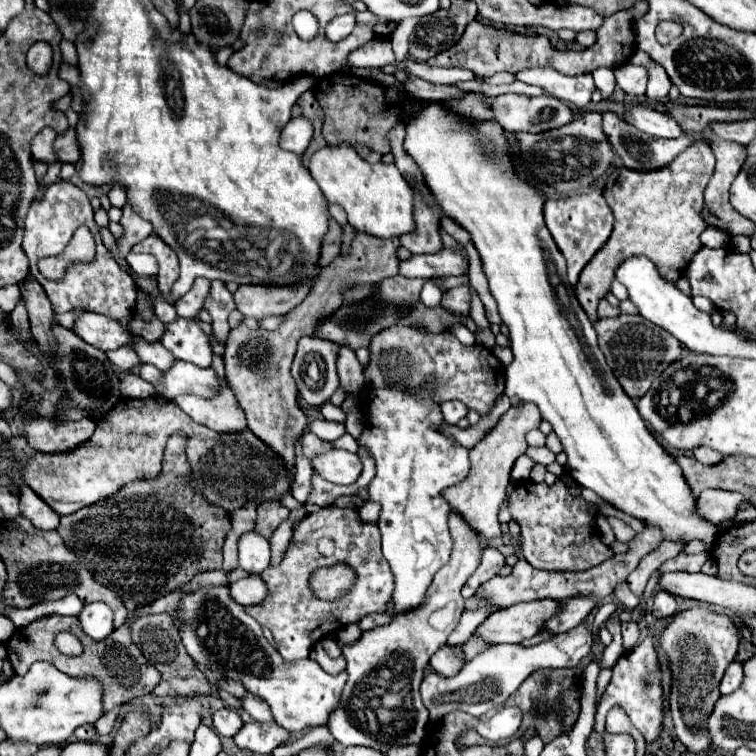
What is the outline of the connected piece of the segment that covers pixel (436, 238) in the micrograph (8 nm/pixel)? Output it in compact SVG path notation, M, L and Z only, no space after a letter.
M417 191L415 193L415 221L417 221L417 229L413 233L407 233L401 237L401 245L405 249L409 249L413 255L419 253L435 253L443 249L441 243L441 235L439 235L439 217L441 217L441 209L435 207L427 207L421 199L421 195Z

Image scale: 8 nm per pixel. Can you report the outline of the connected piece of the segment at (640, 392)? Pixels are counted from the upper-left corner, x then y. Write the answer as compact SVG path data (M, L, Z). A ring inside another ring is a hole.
M619 315L613 319L599 319L595 323L599 347L613 369L617 381L631 399L643 397L651 383L665 371L667 365L681 357L681 343L661 327L647 323L641 315Z

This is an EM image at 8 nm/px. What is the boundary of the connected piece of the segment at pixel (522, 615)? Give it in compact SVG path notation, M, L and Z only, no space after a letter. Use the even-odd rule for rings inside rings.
M553 599L519 603L489 615L473 635L483 639L487 645L521 643L539 633L543 623L555 615L555 611L559 611L559 601Z

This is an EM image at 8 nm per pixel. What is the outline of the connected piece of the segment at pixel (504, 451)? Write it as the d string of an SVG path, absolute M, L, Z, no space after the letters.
M535 403L513 405L499 419L499 427L495 427L495 431L491 431L491 435L485 435L485 439L479 441L469 451L469 459L471 459L469 475L461 483L443 491L449 505L453 509L457 509L465 517L465 521L479 535L485 535L487 539L501 537L501 527L499 527L497 515L499 515L501 503L507 497L505 491L507 491L507 485L509 485L509 479L511 479L511 469L513 469L515 459L521 457L527 451L527 441L525 441L527 431L537 429L539 423L541 423L541 415L539 415L539 407L535 407Z

